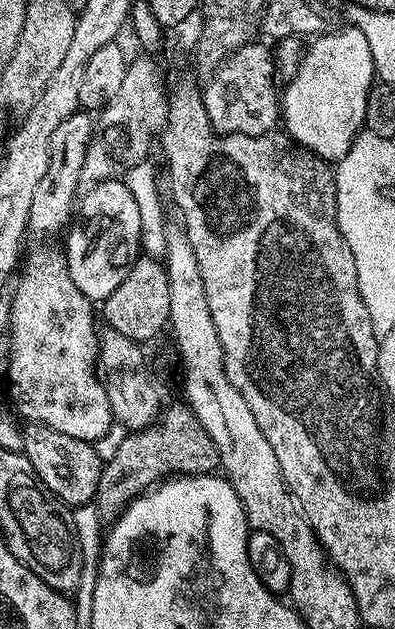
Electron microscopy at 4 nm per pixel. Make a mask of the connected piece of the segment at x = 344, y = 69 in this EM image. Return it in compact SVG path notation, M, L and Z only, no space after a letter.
M346 24L342 30L330 29L314 37L301 55L301 63L293 78L288 79L286 90L280 99L284 133L294 142L306 146L312 154L319 155L324 162L336 164L347 152L351 152L353 141L362 133L367 116L369 92L375 85L375 73L371 60L371 47L367 45L367 36L359 28Z

